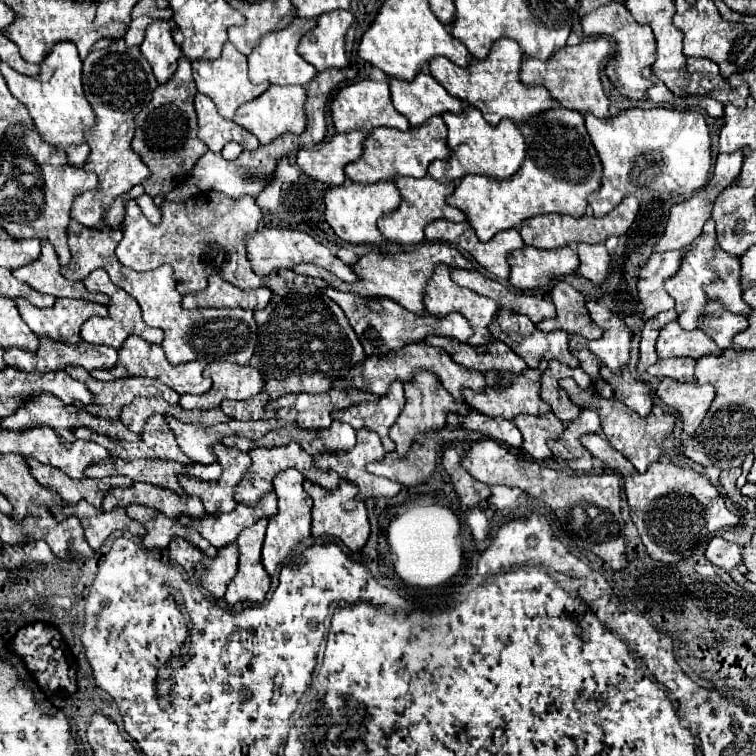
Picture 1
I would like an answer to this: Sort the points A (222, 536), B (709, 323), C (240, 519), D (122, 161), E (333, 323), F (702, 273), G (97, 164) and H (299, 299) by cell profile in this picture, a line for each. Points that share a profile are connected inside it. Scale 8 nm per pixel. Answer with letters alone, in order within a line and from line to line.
A C
B
D G
E H
F

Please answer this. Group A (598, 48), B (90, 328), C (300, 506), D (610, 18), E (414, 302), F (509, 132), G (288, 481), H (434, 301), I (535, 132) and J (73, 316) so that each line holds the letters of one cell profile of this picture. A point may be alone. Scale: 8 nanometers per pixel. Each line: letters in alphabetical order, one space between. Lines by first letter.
A
B
C G
D
E
F
H
I
J

